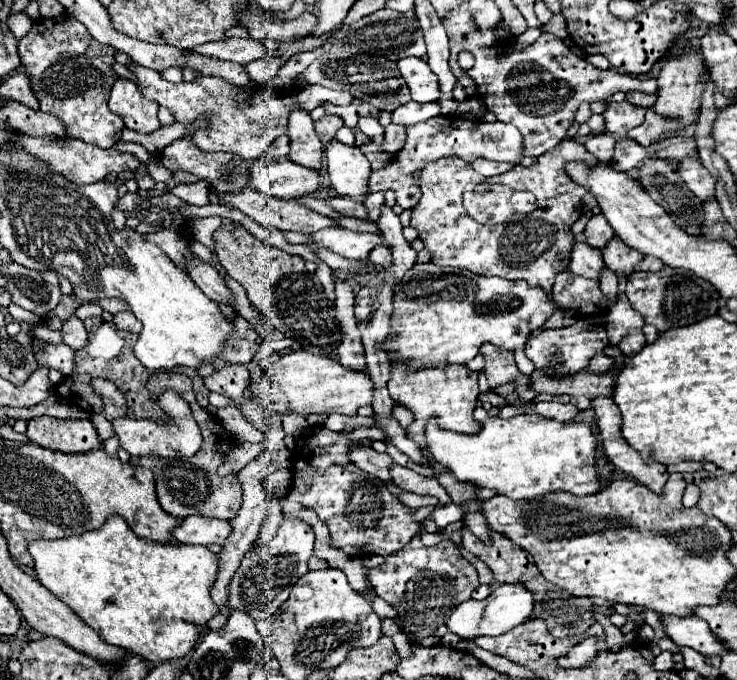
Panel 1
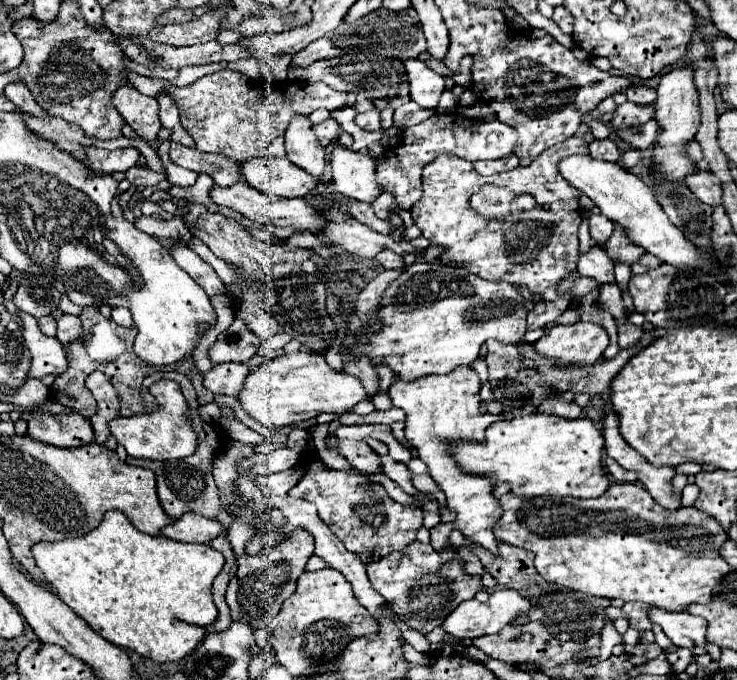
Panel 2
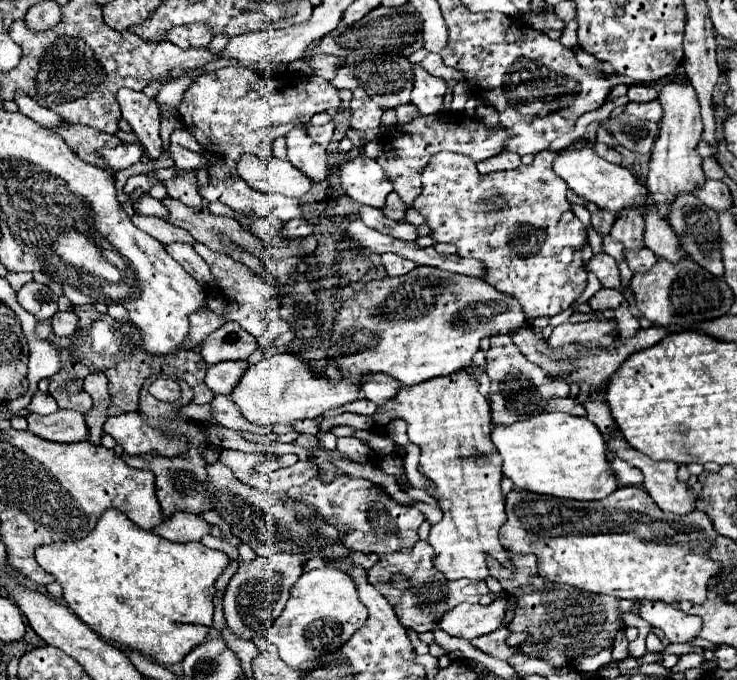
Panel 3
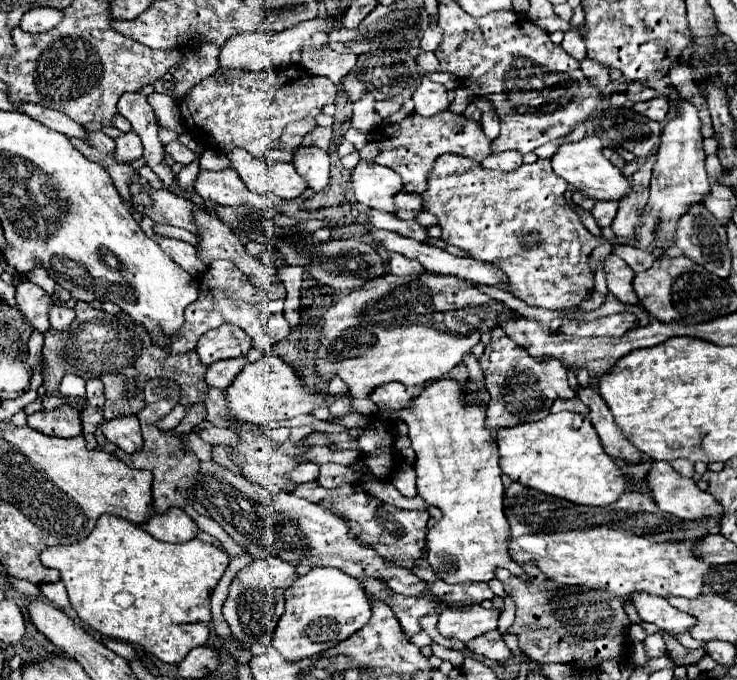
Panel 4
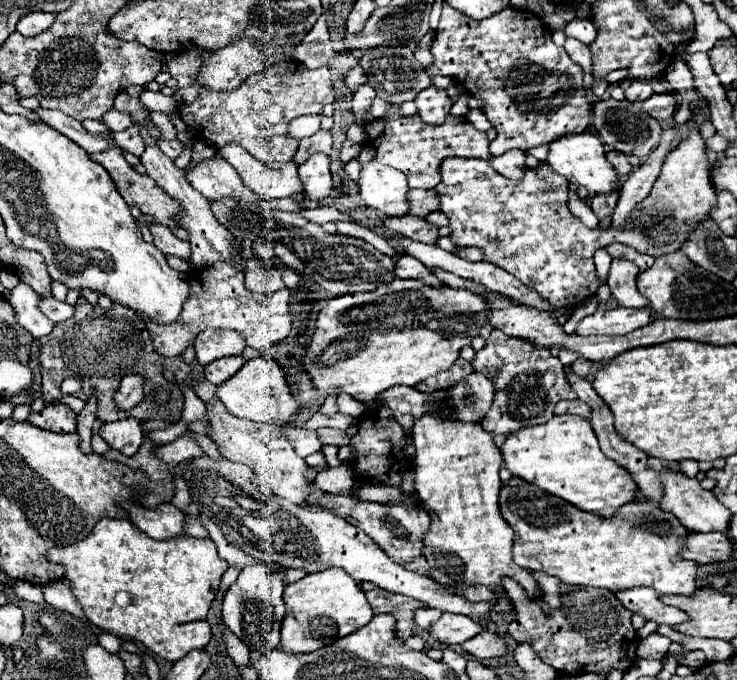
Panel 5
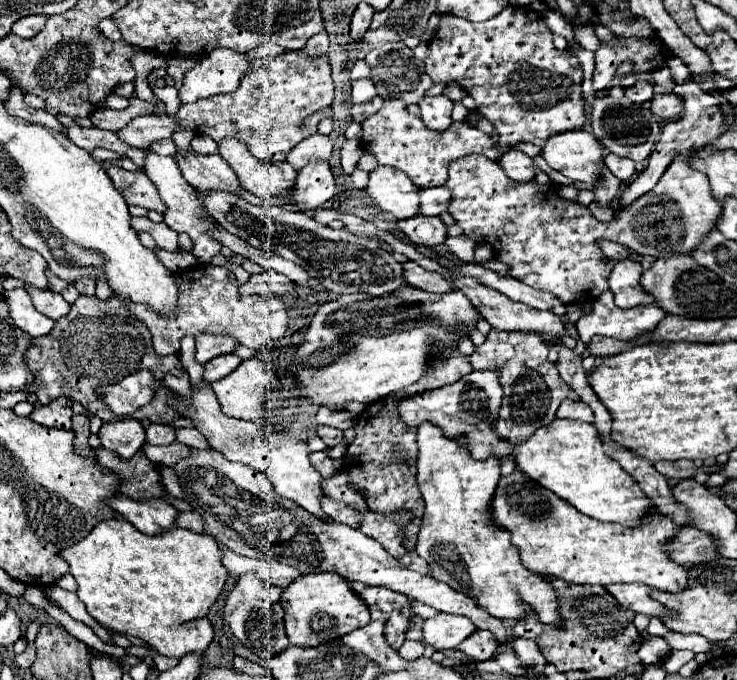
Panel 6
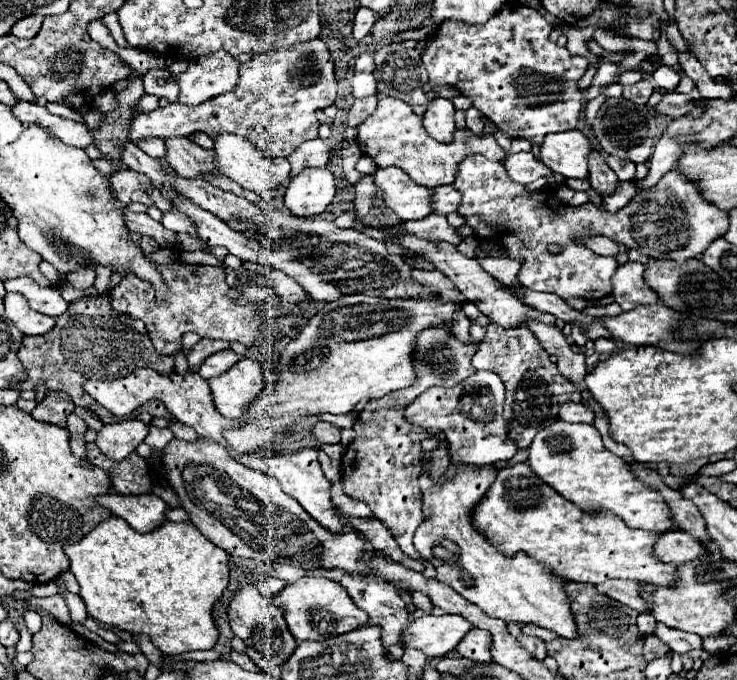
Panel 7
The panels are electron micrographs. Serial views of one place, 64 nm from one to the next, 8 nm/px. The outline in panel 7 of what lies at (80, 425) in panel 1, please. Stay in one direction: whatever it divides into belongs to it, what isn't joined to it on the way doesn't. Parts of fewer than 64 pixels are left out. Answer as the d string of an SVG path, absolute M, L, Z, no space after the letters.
M50 392L32 410L32 418L36 418L38 422L46 422L46 424L66 426L66 418L68 418L70 412L74 412L72 398L66 392Z

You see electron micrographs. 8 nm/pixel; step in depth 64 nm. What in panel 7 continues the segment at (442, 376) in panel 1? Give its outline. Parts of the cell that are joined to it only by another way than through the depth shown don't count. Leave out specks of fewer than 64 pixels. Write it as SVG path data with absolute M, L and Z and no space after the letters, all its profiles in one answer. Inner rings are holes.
M424 438L422 440L422 474L418 478L420 488L422 488L422 496L424 496L424 522L420 524L420 528L416 530L414 536L414 548L418 550L418 554L430 562L436 568L436 580L448 584L450 588L454 588L460 596L464 596L466 600L470 600L472 604L476 604L482 612L486 612L492 618L500 618L504 622L532 622L538 624L542 628L548 628L552 632L556 632L558 636L564 638L574 638L576 636L576 624L570 612L570 600L566 598L562 584L564 580L558 578L556 574L548 572L548 568L538 566L534 560L530 560L528 556L522 554L514 554L514 556L504 556L480 530L476 530L474 526L474 510L480 504L480 500L484 498L484 494L488 492L488 488L494 484L496 480L496 464L484 464L484 466L470 466L470 464L452 464L448 466L448 470L444 474L440 474L440 478L430 476L430 456L436 448L442 448L444 444L436 438ZM454 470L454 476L448 476L448 472Z

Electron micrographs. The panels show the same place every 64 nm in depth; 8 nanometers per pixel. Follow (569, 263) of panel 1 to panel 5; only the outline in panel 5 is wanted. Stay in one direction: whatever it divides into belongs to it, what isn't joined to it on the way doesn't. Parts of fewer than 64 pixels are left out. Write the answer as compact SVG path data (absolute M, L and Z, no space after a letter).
M622 258L612 260L606 282L612 290L612 296L618 300L620 306L628 306L628 308L648 306L648 300L644 300L636 288L638 272L640 270L628 260L622 260Z

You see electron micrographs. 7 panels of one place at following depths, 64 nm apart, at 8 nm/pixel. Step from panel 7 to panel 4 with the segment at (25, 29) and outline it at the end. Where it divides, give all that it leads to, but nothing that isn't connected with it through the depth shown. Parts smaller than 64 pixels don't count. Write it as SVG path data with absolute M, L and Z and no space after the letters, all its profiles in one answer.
M32 8L30 12L24 14L20 26L32 34L48 32L62 20L62 16L64 14L58 8Z

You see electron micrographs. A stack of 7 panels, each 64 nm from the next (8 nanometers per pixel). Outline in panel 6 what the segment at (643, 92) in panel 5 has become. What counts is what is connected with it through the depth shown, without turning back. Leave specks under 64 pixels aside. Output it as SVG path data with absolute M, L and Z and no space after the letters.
M638 81L625 90L625 96L634 104L642 104L654 95L653 85L646 81Z

